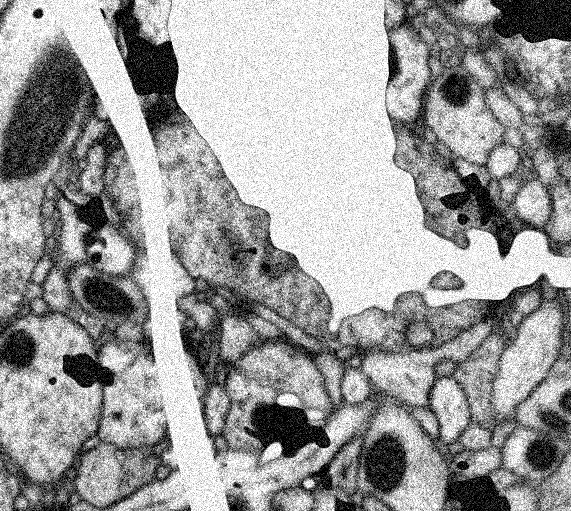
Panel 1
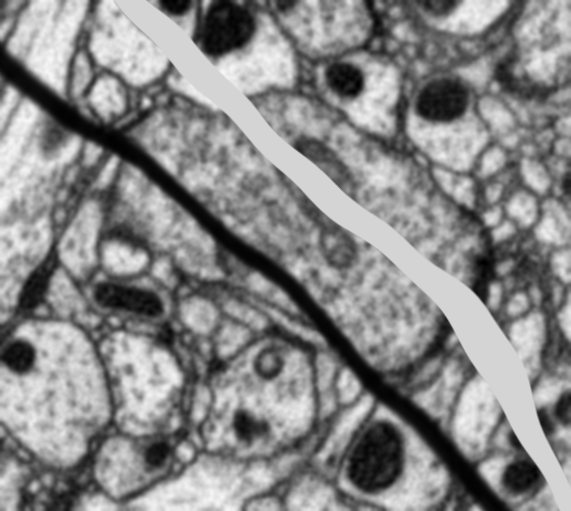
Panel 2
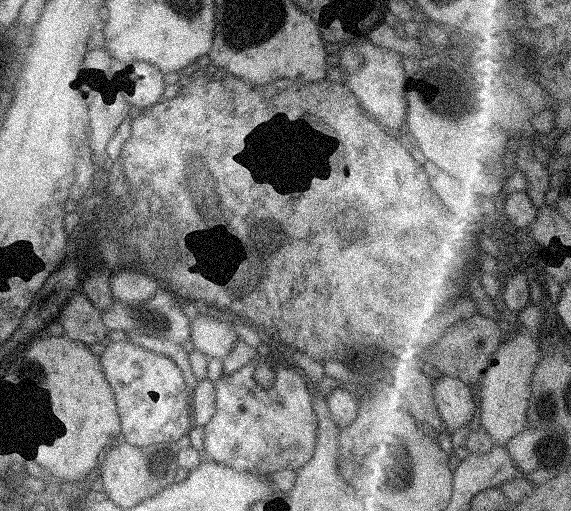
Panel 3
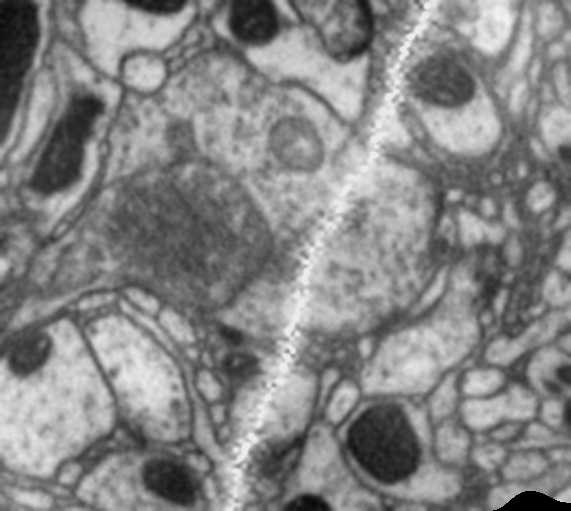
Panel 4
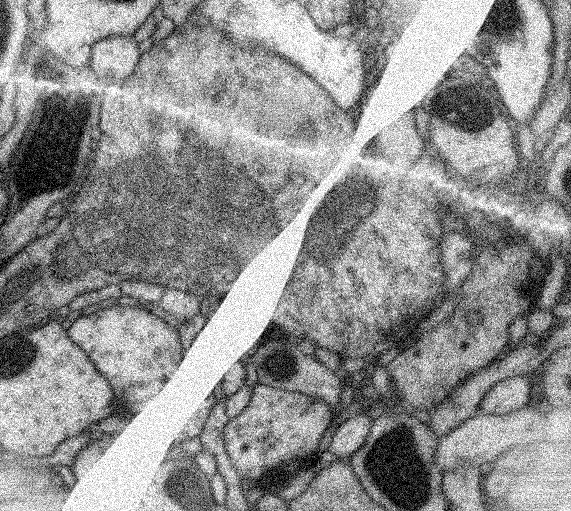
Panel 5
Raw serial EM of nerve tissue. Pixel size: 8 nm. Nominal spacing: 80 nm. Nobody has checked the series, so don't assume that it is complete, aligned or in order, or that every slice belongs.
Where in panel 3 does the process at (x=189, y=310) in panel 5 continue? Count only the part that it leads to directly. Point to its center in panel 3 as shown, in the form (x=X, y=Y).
(x=161, y=316)

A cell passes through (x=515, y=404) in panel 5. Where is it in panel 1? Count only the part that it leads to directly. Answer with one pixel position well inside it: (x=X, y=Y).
(x=446, y=401)

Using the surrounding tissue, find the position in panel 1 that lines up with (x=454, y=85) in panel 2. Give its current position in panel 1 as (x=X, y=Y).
(x=471, y=77)

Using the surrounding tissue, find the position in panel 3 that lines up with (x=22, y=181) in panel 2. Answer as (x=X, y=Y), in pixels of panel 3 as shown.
(x=34, y=193)

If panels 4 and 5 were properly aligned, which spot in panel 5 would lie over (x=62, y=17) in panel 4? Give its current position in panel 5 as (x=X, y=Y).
(x=41, y=5)

